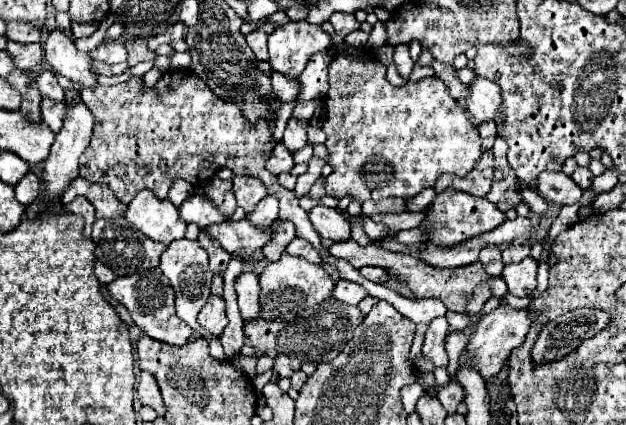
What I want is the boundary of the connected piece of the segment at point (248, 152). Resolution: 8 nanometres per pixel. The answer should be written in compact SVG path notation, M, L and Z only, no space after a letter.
M190 69L166 71L154 87L146 87L142 77L130 77L120 85L96 85L96 89L82 89L80 97L96 119L92 141L80 157L80 177L92 183L108 185L122 203L132 201L140 189L150 189L158 199L164 199L168 197L168 191L176 179L202 187L222 167L230 167L234 175L260 179L266 189L278 197L280 217L292 221L298 235L312 241L312 245L320 249L324 263L337 266L341 278L358 283L372 297L388 301L414 323L428 325L432 319L442 317L448 311L438 299L406 299L386 285L366 281L350 263L330 255L328 249L322 247L320 235L312 227L308 213L298 205L294 191L278 185L276 177L264 167L274 149L268 125L264 121L260 121L256 127L248 125L236 103L216 97Z

